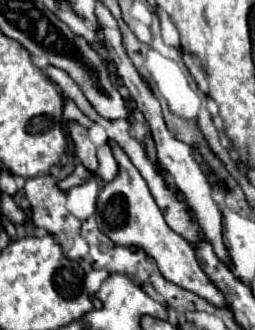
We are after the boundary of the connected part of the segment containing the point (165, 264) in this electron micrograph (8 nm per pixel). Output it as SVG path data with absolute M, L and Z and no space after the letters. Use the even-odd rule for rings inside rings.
M110 140L110 144L112 144L114 156L116 156L116 162L120 166L120 172L112 182L108 182L102 188L102 192L98 196L96 210L102 218L102 220L98 220L100 232L106 234L118 246L140 248L146 256L150 256L158 264L160 274L168 282L174 282L176 286L198 294L200 298L208 300L216 308L218 306L228 306L222 292L204 274L204 270L202 270L202 266L196 258L194 246L190 242L186 242L180 234L174 234L174 230L170 230L170 226L164 222L164 216L162 216L160 208L156 206L156 202L154 202L154 198L152 198L152 194L146 186L146 180L140 176L136 166L130 162L130 158L126 158L126 154L120 150L120 146L116 142Z

